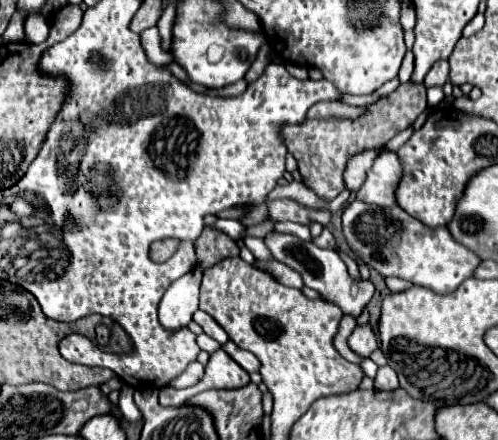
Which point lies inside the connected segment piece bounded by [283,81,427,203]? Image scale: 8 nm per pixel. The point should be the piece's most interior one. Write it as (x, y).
(321, 146)

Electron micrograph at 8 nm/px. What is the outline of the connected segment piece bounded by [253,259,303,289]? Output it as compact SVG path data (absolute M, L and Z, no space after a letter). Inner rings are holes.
M255 259L253 265L259 267L261 271L267 271L273 279L277 279L277 281L283 283L283 285L289 285L289 287L295 287L295 289L303 289L303 279L301 279L301 275L299 275L297 271L289 269L289 267L283 265L283 263L277 263L277 261L259 261L259 259Z

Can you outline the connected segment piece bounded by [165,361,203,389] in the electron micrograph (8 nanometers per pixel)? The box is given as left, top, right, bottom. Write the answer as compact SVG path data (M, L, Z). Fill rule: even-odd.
M193 361L183 375L177 375L175 379L171 379L171 383L167 383L165 387L173 387L173 389L183 389L183 387L191 387L195 385L199 379L203 377L203 365L199 361Z

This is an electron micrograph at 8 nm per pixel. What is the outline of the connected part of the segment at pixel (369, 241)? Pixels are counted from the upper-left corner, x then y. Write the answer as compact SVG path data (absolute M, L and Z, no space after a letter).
M361 201L349 203L345 207L345 211L343 211L343 235L349 241L349 245L353 247L353 253L365 265L369 265L371 269L379 271L383 277L401 277L401 279L411 281L413 285L421 285L421 287L433 289L435 293L451 293L451 291L455 291L465 279L469 279L473 275L473 269L481 261L473 251L469 251L467 247L457 243L447 227L429 229L421 221L417 221L415 217L405 213L399 205L381 209L381 207L375 207L375 205L361 203Z

